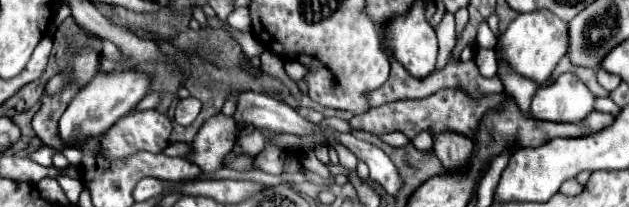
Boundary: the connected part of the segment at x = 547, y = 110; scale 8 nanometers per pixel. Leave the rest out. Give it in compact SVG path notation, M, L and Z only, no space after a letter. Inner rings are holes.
M562 73L550 87L536 91L530 111L540 121L578 123L594 111L594 99L574 73Z

